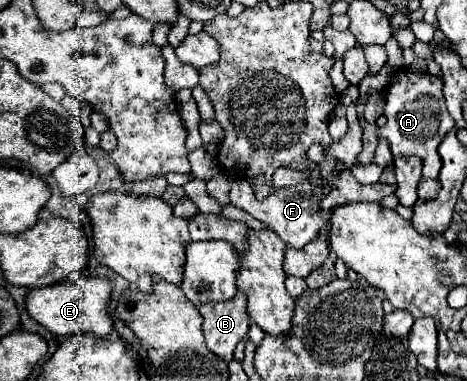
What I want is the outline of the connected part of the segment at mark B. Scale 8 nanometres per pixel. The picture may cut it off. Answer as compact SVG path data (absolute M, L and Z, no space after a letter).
M238 290L236 298L226 302L202 304L200 314L204 318L202 330L208 350L230 362L236 344L248 334L250 328L244 294Z

